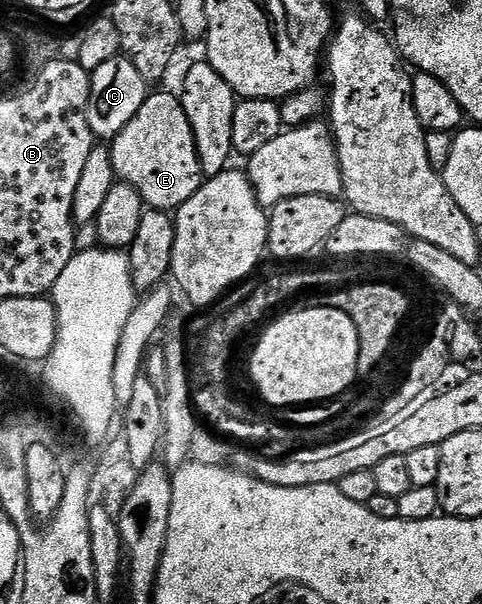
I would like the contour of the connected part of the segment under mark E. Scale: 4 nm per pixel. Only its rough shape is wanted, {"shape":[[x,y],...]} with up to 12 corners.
{"shape":[[161,91],[111,141],[113,174],[176,212],[203,176],[191,121]]}

